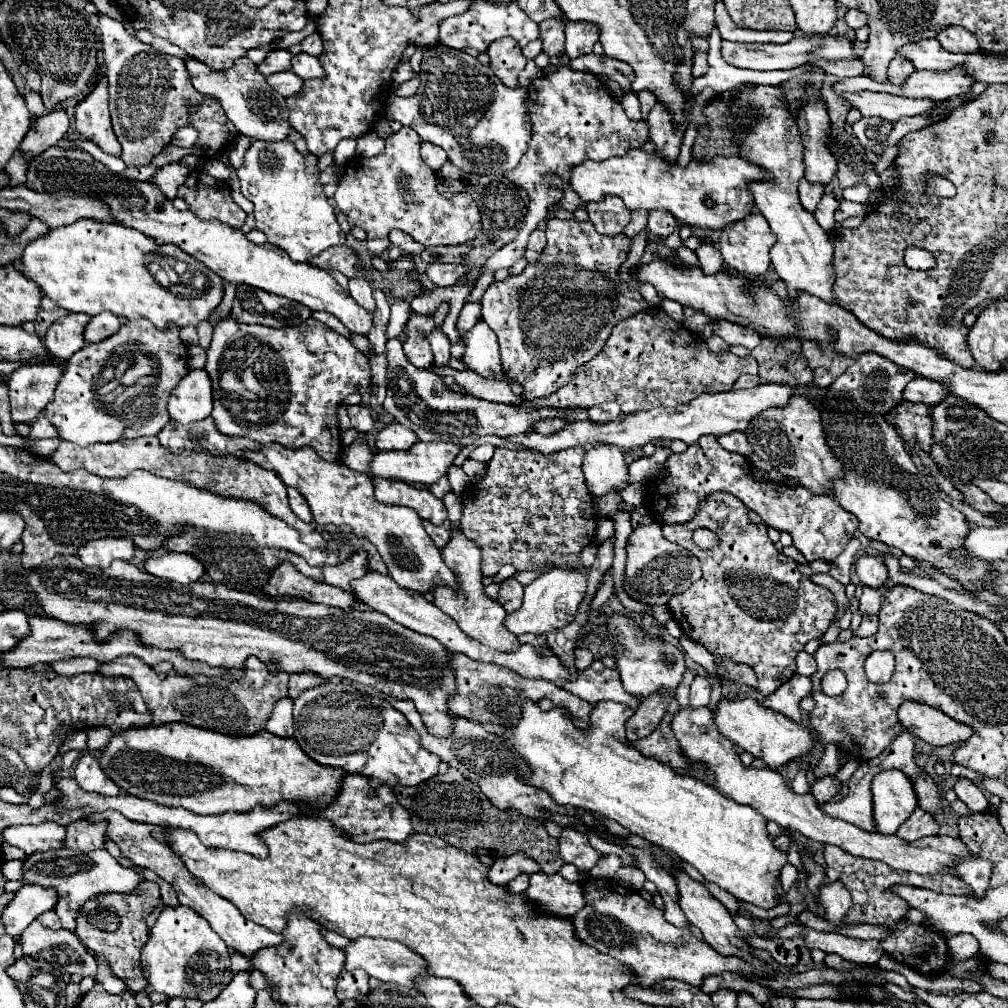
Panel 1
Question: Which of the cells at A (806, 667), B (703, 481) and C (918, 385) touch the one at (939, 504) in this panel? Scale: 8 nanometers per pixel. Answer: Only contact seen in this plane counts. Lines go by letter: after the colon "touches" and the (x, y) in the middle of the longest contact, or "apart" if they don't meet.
A: apart
B: touches (847, 510)
C: touches (904, 387)

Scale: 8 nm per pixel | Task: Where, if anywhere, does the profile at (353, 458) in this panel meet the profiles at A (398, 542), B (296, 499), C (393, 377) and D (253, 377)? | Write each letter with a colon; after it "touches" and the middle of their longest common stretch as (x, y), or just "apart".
A: touches (356, 469)
B: apart
C: apart
D: touches (342, 453)

